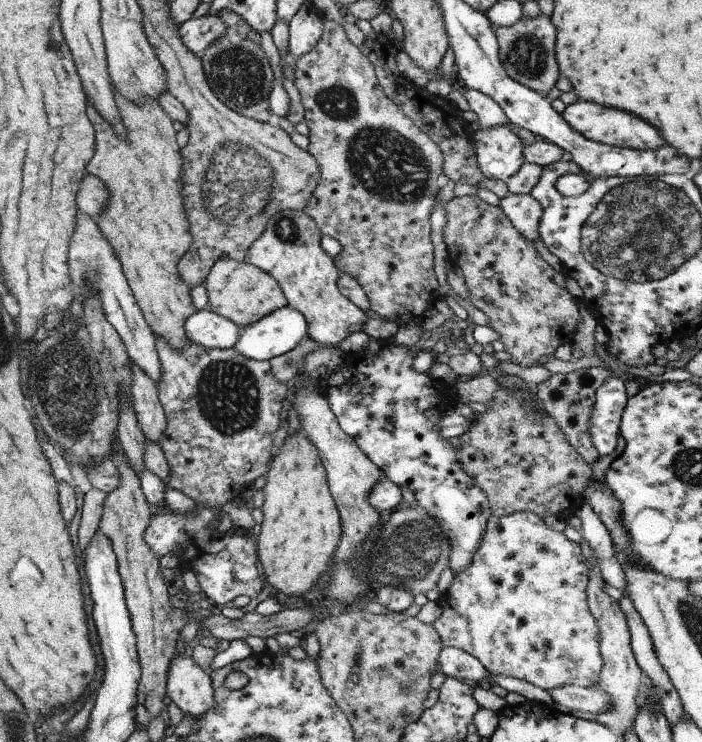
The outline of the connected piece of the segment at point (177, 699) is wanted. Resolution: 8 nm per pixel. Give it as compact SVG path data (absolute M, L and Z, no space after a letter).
M181 650L173 656L167 676L166 692L168 702L174 702L184 715L190 714L195 720L211 711L216 702L209 671L200 668L186 652Z

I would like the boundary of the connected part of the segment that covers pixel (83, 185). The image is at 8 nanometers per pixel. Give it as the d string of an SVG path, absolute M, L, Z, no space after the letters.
M88 174L85 176L86 178L80 183L76 202L80 212L84 212L90 218L96 218L94 222L98 222L98 216L104 212L108 204L108 188L104 186L104 182L100 182L100 178Z

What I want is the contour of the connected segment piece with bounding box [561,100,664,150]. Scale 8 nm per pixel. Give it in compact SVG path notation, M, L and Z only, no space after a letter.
M579 100L573 105L568 105L561 115L578 133L602 144L634 150L657 149L664 144L664 138L660 136L658 130L652 128L652 124L648 124L642 118L636 118L634 114L628 114L624 110L616 110L616 108L602 106L595 102Z

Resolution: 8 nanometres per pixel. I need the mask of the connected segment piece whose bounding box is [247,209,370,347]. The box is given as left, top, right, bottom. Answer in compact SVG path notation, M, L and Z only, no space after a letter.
M279 210L270 216L264 232L250 246L247 260L254 266L261 268L262 271L269 272L279 282L289 302L288 305L299 310L306 317L308 336L316 340L322 347L336 347L340 346L340 342L348 335L360 331L370 313L358 308L340 292L337 287L340 272L335 260L329 257L320 245L320 239L323 236L313 218L309 217L303 210Z

